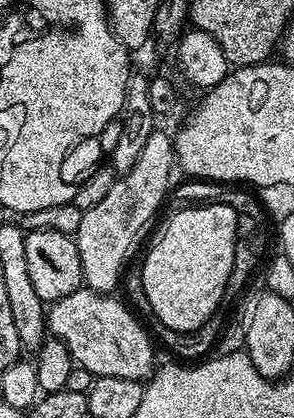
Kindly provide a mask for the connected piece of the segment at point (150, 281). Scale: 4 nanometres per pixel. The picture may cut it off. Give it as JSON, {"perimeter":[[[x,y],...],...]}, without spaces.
{"perimeter":[[[231,202],[224,208],[183,212],[183,216],[171,220],[171,228],[167,228],[159,248],[147,252],[151,260],[141,260],[143,296],[152,314],[175,334],[195,332],[218,313],[215,311],[227,296],[229,274],[233,270],[238,217],[239,212]]]}

